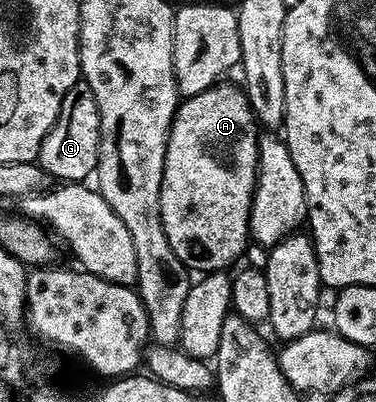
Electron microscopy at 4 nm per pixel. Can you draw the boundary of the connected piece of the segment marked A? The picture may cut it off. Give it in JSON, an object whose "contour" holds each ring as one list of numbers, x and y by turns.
{"contour":[[218,84,207,88,198,94,188,95,178,105,173,123,167,136,167,152,165,153,165,163,163,164,163,184,161,185,161,223,163,232,167,236,167,244,171,244,171,252,184,264,191,272,225,272,229,265,240,256,245,250,245,245,250,245,251,235,249,232,249,213,253,203,253,189,257,187,257,144,259,141,259,123,251,104,247,100,244,89,240,85,225,86]]}

